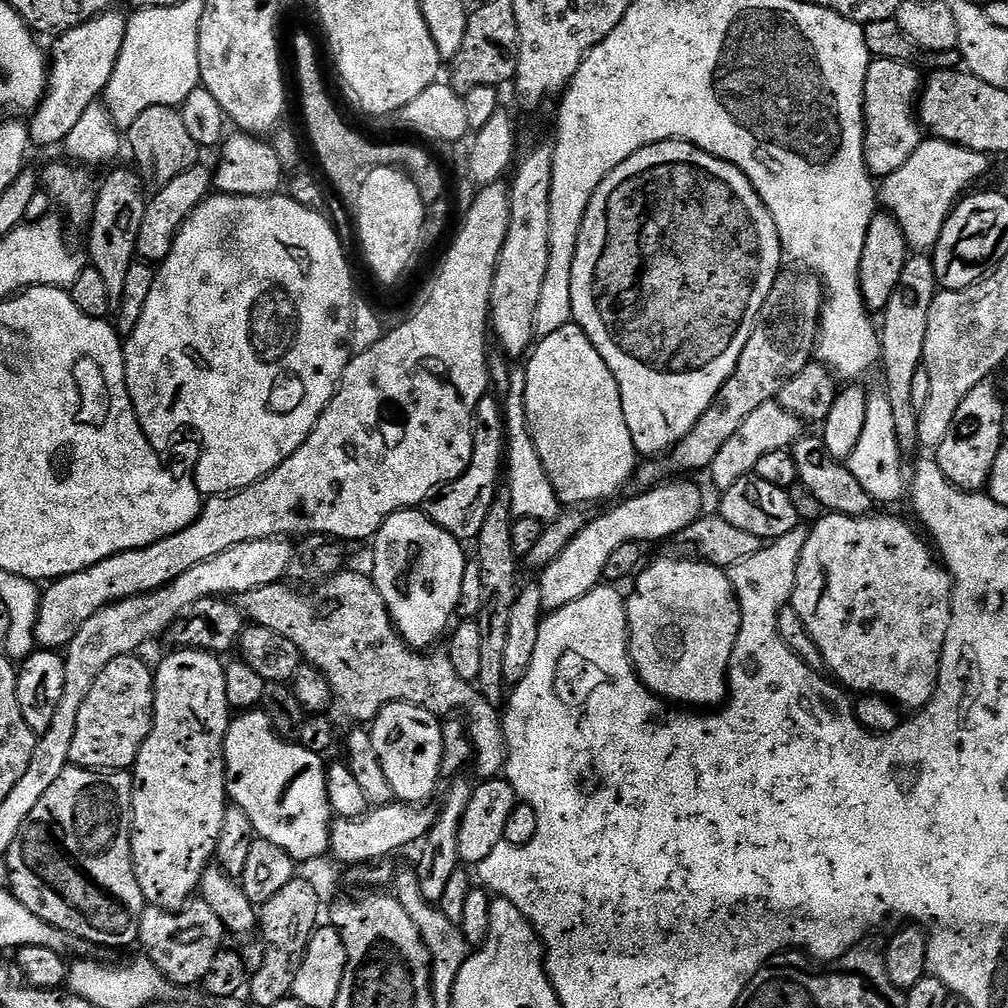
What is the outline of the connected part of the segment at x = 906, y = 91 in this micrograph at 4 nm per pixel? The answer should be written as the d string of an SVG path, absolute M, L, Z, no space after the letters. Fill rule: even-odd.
M873 59L866 70L864 87L864 161L873 177L894 174L918 150L922 139L922 125L914 111L922 76L903 60Z

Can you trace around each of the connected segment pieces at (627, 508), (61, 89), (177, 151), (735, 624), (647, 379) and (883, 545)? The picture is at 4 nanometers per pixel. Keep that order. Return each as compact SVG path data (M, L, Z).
M662 484L649 487L641 496L636 496L633 500L626 501L625 504L617 503L612 506L617 506L617 508L610 509L605 516L600 516L597 520L590 521L589 524L587 521L578 535L568 543L566 550L562 550L562 554L558 554L554 562L550 562L542 569L538 583L542 590L542 606L545 613L556 612L559 608L570 606L570 602L582 598L587 592L597 587L603 581L600 579L603 578L608 563L615 558L616 552L622 551L627 544L648 544L651 540L668 540L671 536L679 537L695 520L700 519L702 515L700 507L703 506L704 500L694 489L675 488L672 484Z
M109 10L100 13L90 22L55 37L56 45L52 52L50 48L48 90L30 120L32 142L37 149L63 145L82 114L86 114L88 107L103 97L125 42L127 17L119 12Z
M159 104L150 106L150 110L142 110L134 123L126 129L126 144L132 147L132 156L136 159L135 167L139 175L149 185L163 186L170 183L178 174L197 167L196 160L202 155L199 144L190 138L186 130L186 122L182 122L182 114L176 108L167 108Z
M699 558L687 559L688 560L654 561L653 564L637 578L636 585L632 588L632 593L627 593L628 654L632 658L632 664L636 667L636 674L639 676L640 681L642 681L655 696L659 696L660 699L665 702L671 702L676 706L687 706L692 710L712 710L717 706L723 705L728 695L728 663L734 654L734 646L738 642L738 636L741 630L741 609L727 571L716 568L712 564L706 564Z
M663 140L638 150L598 186L588 203L578 234L578 246L574 250L573 277L570 278L572 320L588 335L594 350L602 354L602 362L610 366L622 394L622 410L626 414L626 426L630 426L630 438L641 457L671 453L712 409L730 374L734 374L734 366L738 366L738 358L742 358L742 350L746 350L746 342L750 342L758 314L776 277L781 275L780 260L782 249L774 218L744 171L685 140Z
M824 514L824 517L816 525L811 525L806 544L798 558L797 577L794 580L790 608L804 624L804 629L808 631L810 638L814 638L818 650L822 650L822 658L828 663L828 672L845 689L853 688L856 694L886 696L897 705L905 704L906 707L912 708L911 710L919 710L929 704L932 695L936 693L936 685L940 683L940 656L944 652L946 634L950 630L952 621L952 577L942 567L941 561L934 558L929 541L923 535L920 537L906 521L899 520L896 516L876 515Z

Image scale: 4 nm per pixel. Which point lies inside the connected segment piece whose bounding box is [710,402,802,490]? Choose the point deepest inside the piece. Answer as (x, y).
(770, 429)

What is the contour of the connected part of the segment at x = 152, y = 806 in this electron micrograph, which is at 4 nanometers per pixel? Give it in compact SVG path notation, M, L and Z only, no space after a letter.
M185 647L184 652L176 652L164 661L159 661L160 669L154 672L156 682L156 707L152 713L152 729L146 742L140 748L134 765L134 779L132 782L132 861L134 874L138 878L138 886L142 886L145 901L153 908L163 908L166 912L174 912L184 907L193 899L194 893L199 889L202 874L213 863L216 854L218 834L222 834L222 818L230 806L228 789L224 787L224 739L230 723L230 709L226 698L225 665L220 664L219 655L202 652L198 648Z

